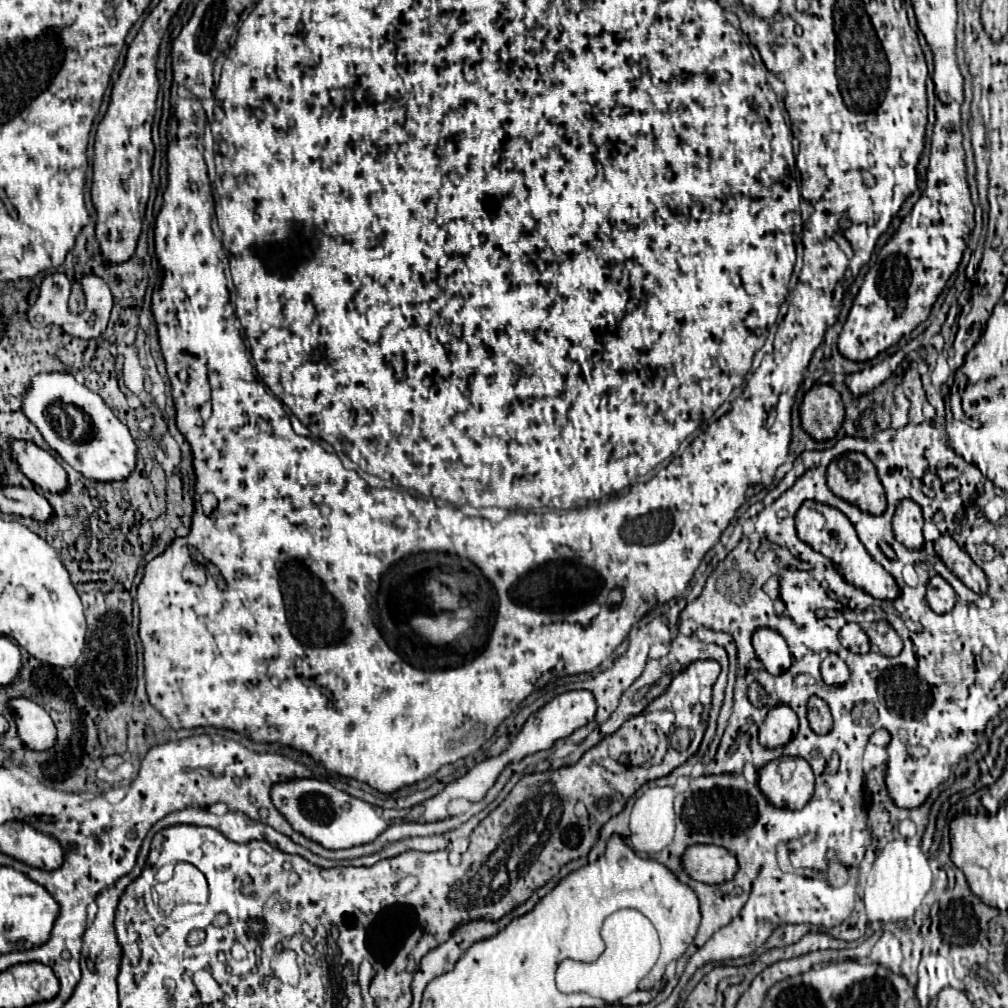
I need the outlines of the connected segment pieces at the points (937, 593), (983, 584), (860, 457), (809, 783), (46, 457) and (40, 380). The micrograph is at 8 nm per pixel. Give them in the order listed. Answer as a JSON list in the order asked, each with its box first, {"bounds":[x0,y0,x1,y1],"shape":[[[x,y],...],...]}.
[{"bounds":[926,574,956,614],"shape":[[[938,574],[932,576],[926,588],[928,588],[926,590],[926,602],[936,614],[946,614],[954,608],[956,592],[942,576],[938,576]]]},{"bounds":[934,536,988,594],"shape":[[[940,536],[934,544],[936,554],[940,556],[940,560],[948,566],[948,570],[958,576],[970,590],[978,592],[978,594],[986,594],[988,592],[988,582],[984,572],[972,562],[972,558],[954,542],[954,538],[950,536]]]},{"bounds":[828,452,886,516],"shape":[[[858,452],[848,454],[848,458],[858,466],[858,480],[850,482],[846,474],[838,468],[838,462],[834,460],[828,466],[830,490],[838,498],[858,506],[862,512],[868,512],[874,516],[882,514],[886,510],[886,496],[884,496],[884,486],[876,476],[874,464],[864,454],[858,454]]]},{"bounds":[758,758,814,810],"shape":[[[796,758],[796,770],[788,782],[782,782],[776,772],[778,760],[768,762],[758,772],[758,788],[776,808],[800,810],[814,792],[814,774],[810,764],[804,758]]]},{"bounds":[12,440,68,494],"shape":[[[14,440],[12,454],[20,470],[42,490],[52,494],[68,490],[68,474],[50,452],[38,448],[32,442]]]},{"bounds":[24,374,138,482],"shape":[[[38,374],[24,396],[24,414],[36,424],[48,446],[90,480],[120,482],[136,468],[138,446],[128,426],[114,416],[98,394],[78,384],[70,374]]]}]

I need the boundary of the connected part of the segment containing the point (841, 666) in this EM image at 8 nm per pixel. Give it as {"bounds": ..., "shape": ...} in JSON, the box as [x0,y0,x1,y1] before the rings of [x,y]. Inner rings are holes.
{"bounds":[820,654,850,686],"shape":[[[824,654],[822,664],[820,664],[820,674],[822,674],[824,684],[828,686],[842,686],[850,676],[848,666],[838,654]]]}

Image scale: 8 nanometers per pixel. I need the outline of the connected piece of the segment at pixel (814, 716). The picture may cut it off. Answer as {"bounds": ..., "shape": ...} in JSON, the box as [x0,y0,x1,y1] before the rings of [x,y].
{"bounds":[808,696,832,734],"shape":[[[812,696],[808,700],[808,722],[810,722],[810,728],[816,732],[816,734],[828,734],[830,728],[832,728],[832,714],[830,714],[830,708],[828,704],[818,698],[818,696]]]}

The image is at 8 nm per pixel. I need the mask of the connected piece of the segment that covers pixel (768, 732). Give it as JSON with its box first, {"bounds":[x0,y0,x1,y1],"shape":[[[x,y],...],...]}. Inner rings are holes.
{"bounds":[760,706,798,748],"shape":[[[778,706],[768,712],[760,726],[760,744],[764,748],[780,748],[798,732],[798,716],[788,706]]]}

